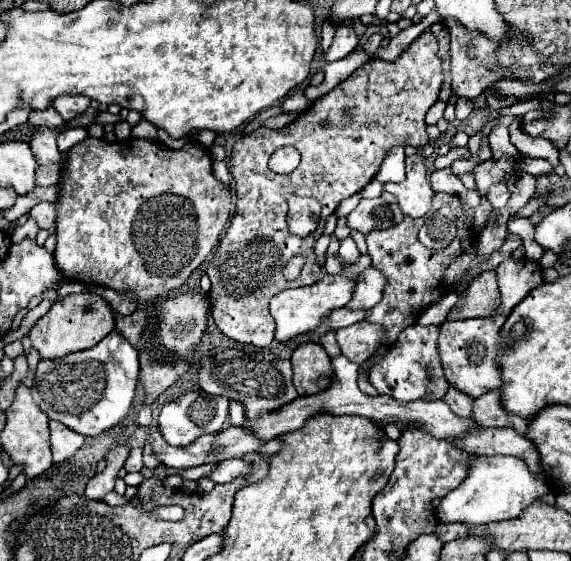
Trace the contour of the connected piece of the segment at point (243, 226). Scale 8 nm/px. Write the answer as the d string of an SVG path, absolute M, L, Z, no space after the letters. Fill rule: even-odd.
M425 31L395 61L369 59L349 79L301 111L287 127L259 127L233 145L229 171L235 181L235 213L207 267L213 283L209 291L213 299L211 315L223 335L255 347L267 347L275 339L269 299L289 287L313 285L321 279L323 271L315 263L313 245L323 233L325 219L343 199L359 193L375 177L391 147L421 147L429 143L425 113L437 101L439 89L441 59L437 55L437 39ZM283 145L293 145L301 153L299 167L289 175L273 173L267 167L273 151ZM291 195L313 197L323 207L319 227L305 241L293 237L287 229L287 199ZM299 253L307 257L307 263L299 279L289 283L283 279L283 265Z

